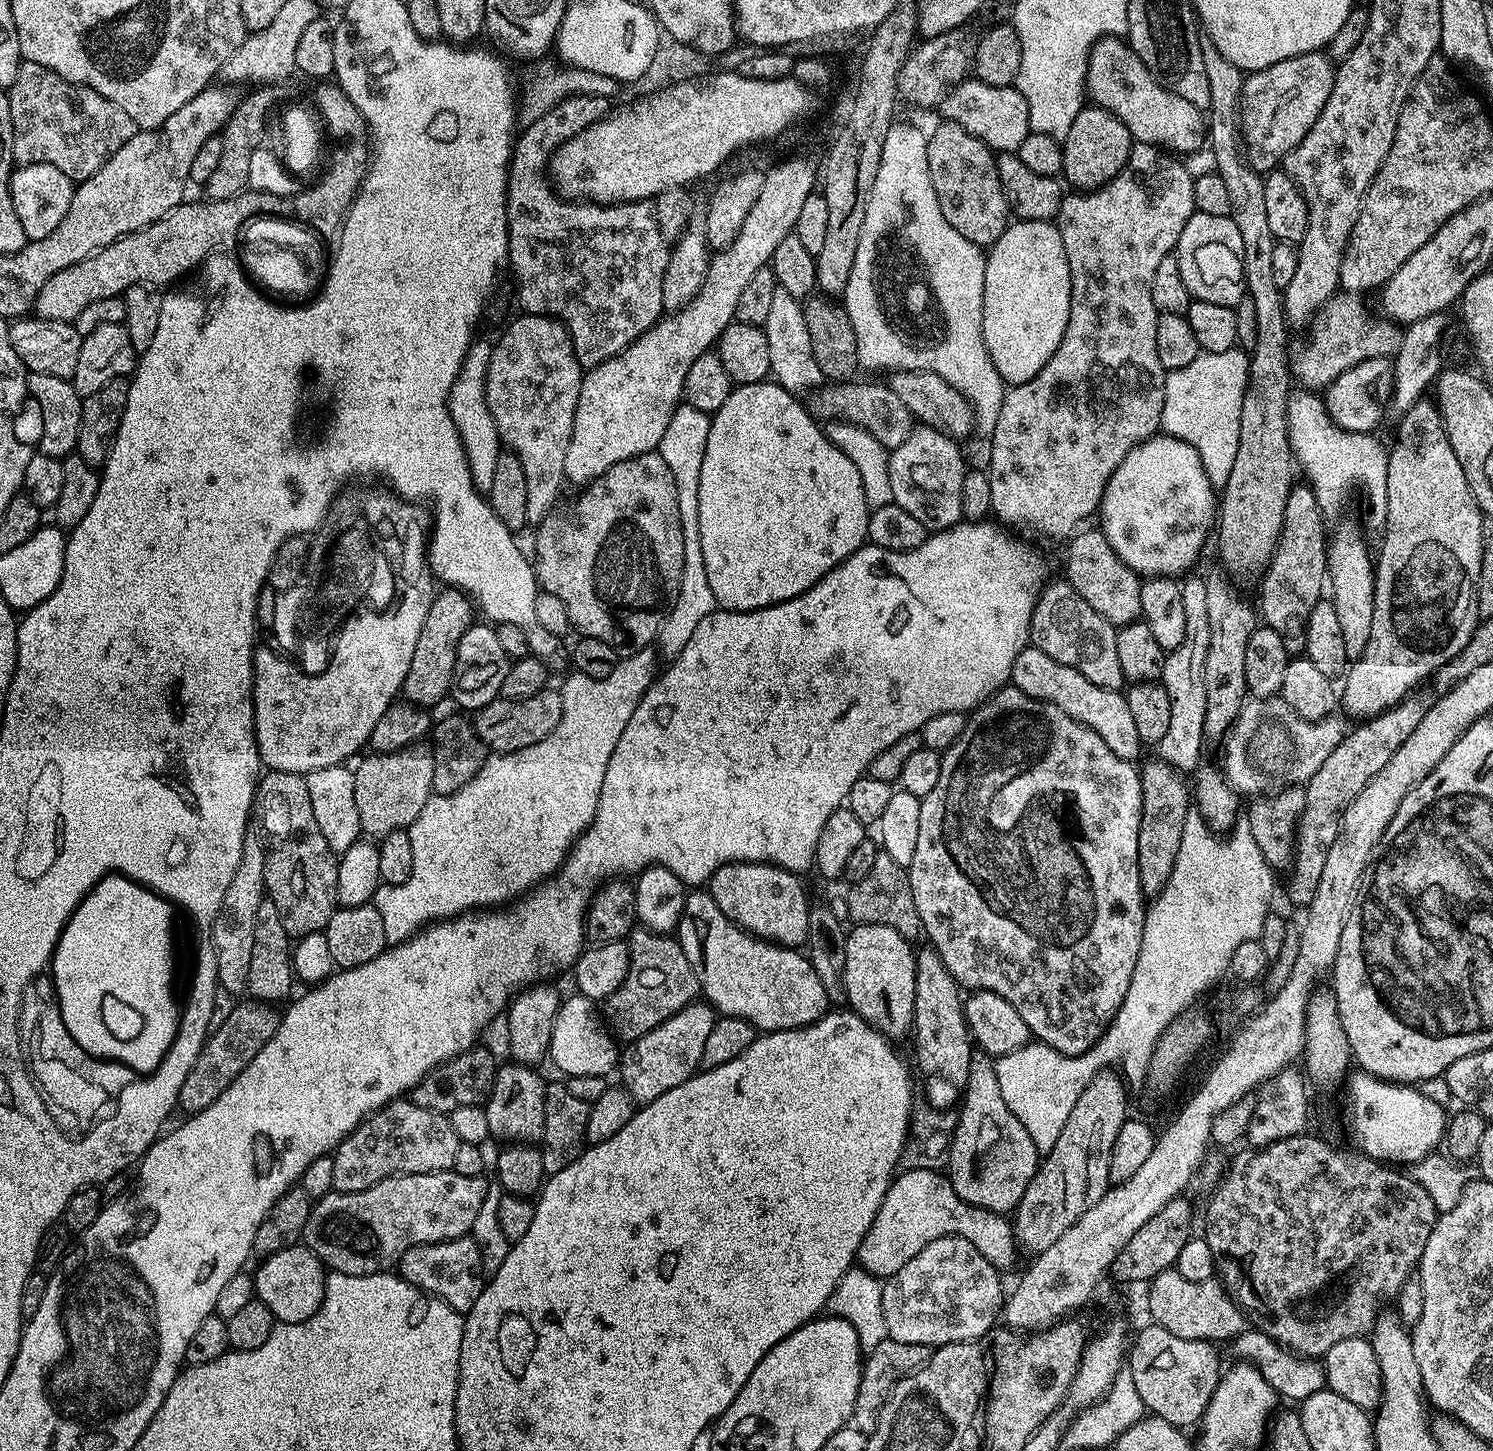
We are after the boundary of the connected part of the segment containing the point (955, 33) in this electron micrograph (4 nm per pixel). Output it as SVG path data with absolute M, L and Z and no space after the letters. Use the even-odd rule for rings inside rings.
M955 29L946 31L941 35L925 37L920 43L917 43L907 56L903 64L899 77L896 80L897 95L916 106L932 109L937 107L945 99L949 90L956 87L961 81L967 79L973 71L976 56L976 38L972 36L969 29Z

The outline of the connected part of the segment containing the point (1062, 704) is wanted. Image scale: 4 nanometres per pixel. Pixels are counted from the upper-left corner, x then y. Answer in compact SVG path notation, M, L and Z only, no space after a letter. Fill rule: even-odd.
M1031 646L1023 648L1018 658L1014 658L1010 684L1011 687L1030 694L1030 698L1045 700L1058 706L1058 710L1066 710L1070 718L1094 730L1094 734L1098 734L1098 738L1102 738L1102 742L1106 742L1106 746L1110 746L1110 750L1118 754L1118 758L1133 762L1141 759L1142 745L1130 715L1127 695L1123 691L1115 692L1102 686L1094 686L1094 682L1090 682L1090 678L1082 678L1078 670L1054 662L1050 654L1042 654L1042 650Z

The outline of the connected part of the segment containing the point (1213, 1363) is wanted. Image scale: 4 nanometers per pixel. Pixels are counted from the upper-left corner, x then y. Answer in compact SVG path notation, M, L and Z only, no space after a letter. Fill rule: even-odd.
M1149 1323L1147 1327L1137 1334L1133 1344L1131 1341L1130 1351L1126 1356L1126 1371L1134 1378L1134 1390L1138 1390L1138 1398L1142 1398L1145 1409L1151 1415L1170 1422L1175 1428L1188 1430L1191 1424L1192 1427L1199 1425L1214 1390L1220 1384L1222 1367L1220 1368L1219 1354L1207 1340L1180 1338L1178 1334L1170 1334L1170 1330L1153 1323Z

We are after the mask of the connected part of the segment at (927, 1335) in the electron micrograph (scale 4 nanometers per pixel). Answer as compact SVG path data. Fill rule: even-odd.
M946 1236L930 1242L897 1273L883 1281L882 1314L886 1318L888 1339L911 1344L957 1344L977 1340L997 1327L1006 1299L1006 1288L1000 1285L1001 1273L974 1246L960 1236Z

